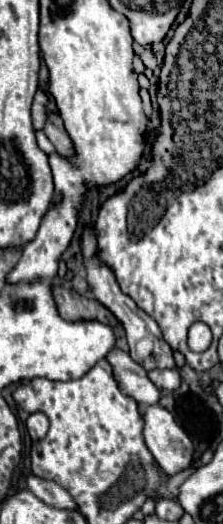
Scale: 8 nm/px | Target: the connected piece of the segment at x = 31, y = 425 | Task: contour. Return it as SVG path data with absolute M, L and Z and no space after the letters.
M34 412L34 414L30 414L30 418L26 420L26 428L28 428L32 440L44 438L44 434L48 432L48 426L50 426L50 420L48 420L48 416L46 416L44 412Z

